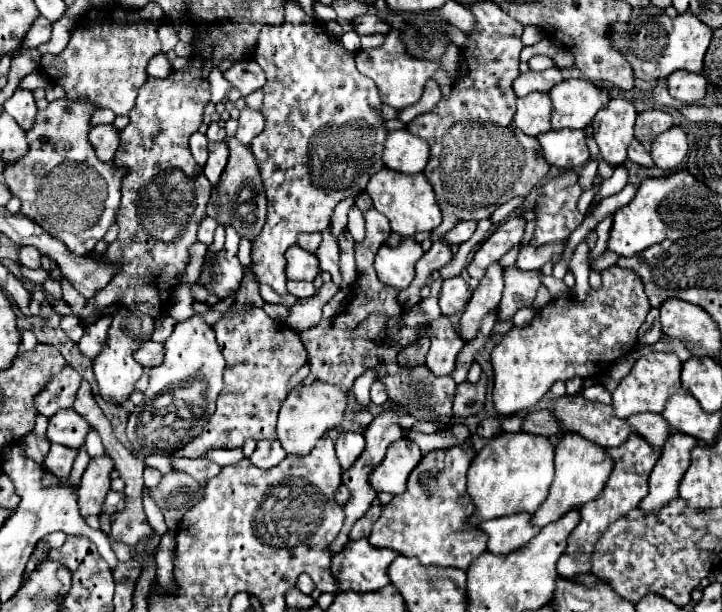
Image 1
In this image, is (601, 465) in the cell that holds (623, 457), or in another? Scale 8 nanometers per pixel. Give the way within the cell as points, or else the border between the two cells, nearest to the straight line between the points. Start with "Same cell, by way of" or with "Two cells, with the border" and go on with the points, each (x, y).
Two cells, with the border (578, 510), (582, 505), (588, 504), (596, 497), (599, 497), (610, 478), (613, 461), (607, 452), (607, 448)

